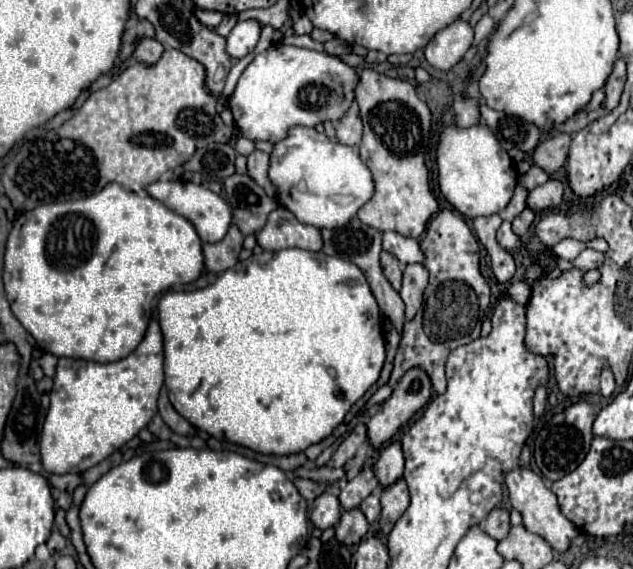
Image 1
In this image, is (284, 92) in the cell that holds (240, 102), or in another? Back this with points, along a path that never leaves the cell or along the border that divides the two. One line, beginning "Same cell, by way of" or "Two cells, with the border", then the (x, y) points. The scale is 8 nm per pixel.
Same cell, by way of (281, 97)

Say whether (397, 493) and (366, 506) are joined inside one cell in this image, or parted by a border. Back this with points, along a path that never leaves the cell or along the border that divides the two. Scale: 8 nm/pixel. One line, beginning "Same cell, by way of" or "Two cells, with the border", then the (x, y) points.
Two cells, with the border (377, 522), (379, 519), (379, 515), (381, 514), (381, 489)

